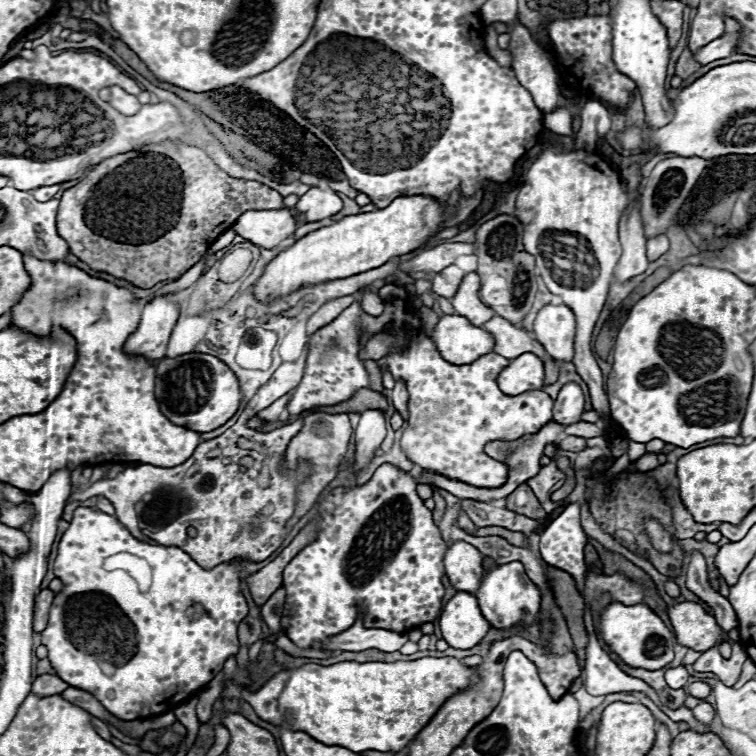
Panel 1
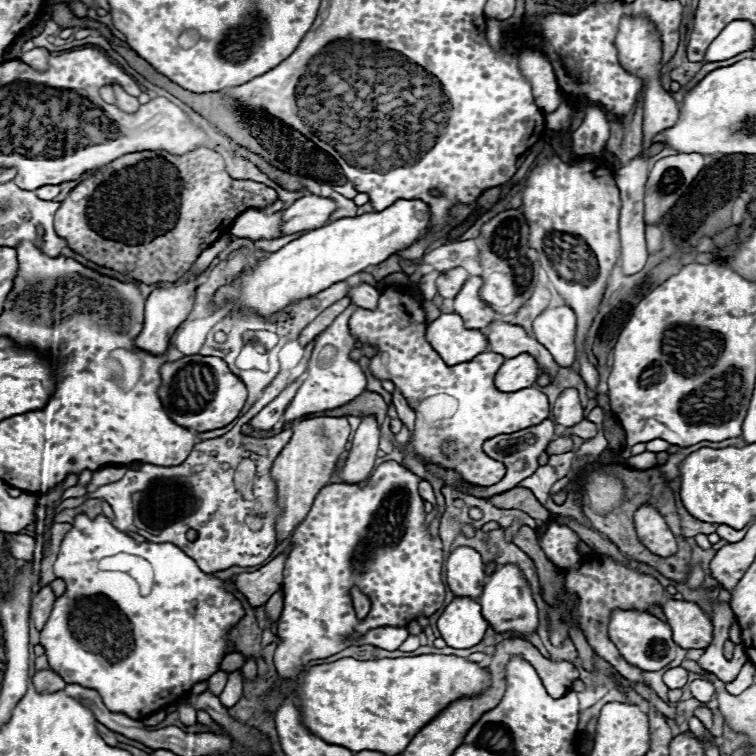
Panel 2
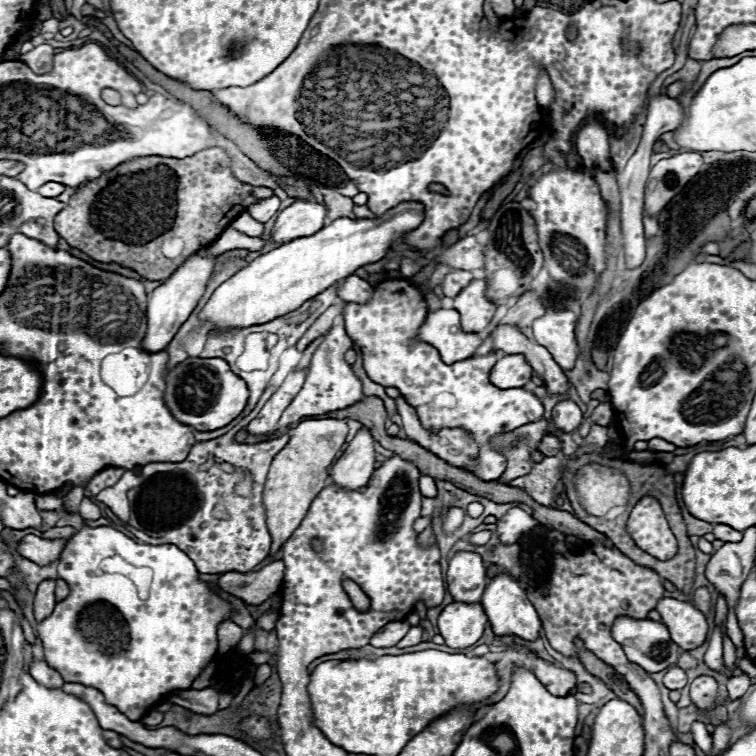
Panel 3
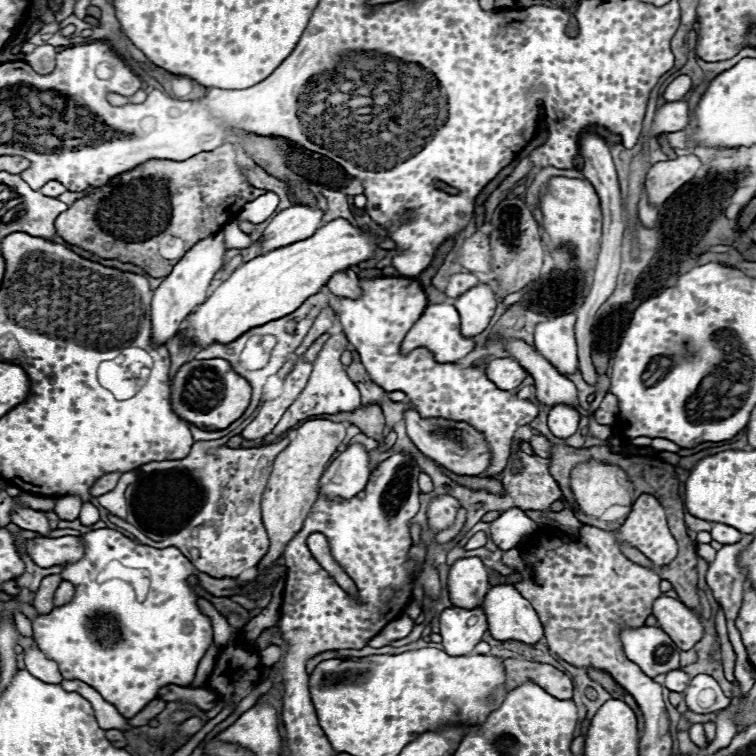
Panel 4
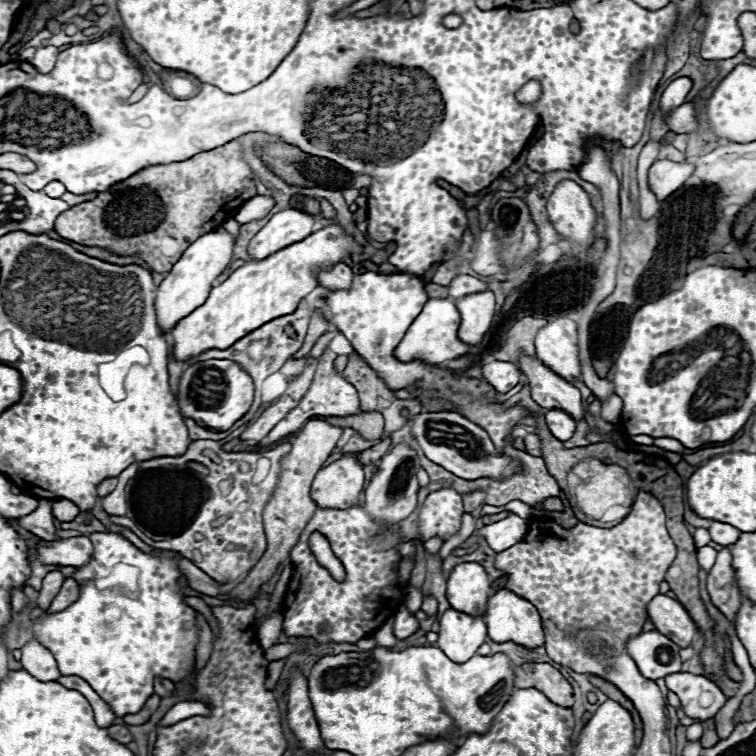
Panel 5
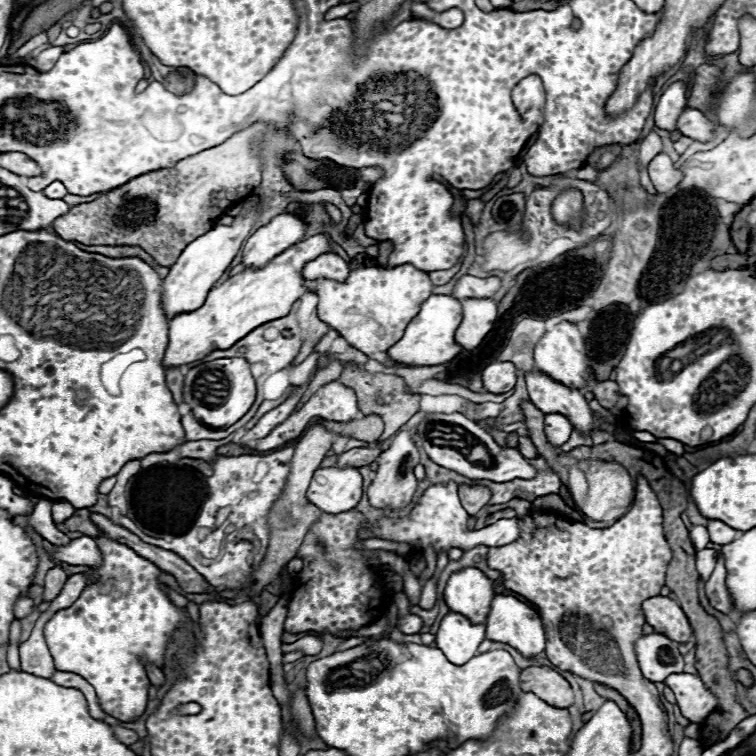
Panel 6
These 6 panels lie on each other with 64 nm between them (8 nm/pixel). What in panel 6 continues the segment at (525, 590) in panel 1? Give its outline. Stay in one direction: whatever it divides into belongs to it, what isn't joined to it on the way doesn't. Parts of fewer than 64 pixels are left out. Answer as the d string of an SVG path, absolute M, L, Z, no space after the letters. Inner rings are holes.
M496 594L494 596L490 614L486 618L486 638L494 640L494 642L510 644L526 658L532 658L544 650L544 626L542 626L538 612L530 604L518 600L512 594Z

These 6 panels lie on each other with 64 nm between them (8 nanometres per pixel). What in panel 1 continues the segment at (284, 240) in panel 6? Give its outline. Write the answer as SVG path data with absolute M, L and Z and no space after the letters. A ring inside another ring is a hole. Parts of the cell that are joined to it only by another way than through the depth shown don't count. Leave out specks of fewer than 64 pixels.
M312 186L304 196L300 196L296 208L304 214L304 222L324 220L342 210L342 198L332 188L322 190L318 186Z

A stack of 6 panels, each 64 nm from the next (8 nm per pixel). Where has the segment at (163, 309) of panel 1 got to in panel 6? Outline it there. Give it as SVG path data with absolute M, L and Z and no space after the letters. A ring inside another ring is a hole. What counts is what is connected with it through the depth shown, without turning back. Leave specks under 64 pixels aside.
M262 204L256 206L246 218L236 218L232 226L214 226L194 242L190 242L176 264L170 268L170 274L162 280L162 306L164 306L164 316L168 320L176 318L176 314L184 314L184 310L196 310L204 304L204 298L208 296L208 290L212 290L214 282L224 274L224 270L230 266L234 260L236 252L240 250L240 244L248 238L250 228L260 214Z

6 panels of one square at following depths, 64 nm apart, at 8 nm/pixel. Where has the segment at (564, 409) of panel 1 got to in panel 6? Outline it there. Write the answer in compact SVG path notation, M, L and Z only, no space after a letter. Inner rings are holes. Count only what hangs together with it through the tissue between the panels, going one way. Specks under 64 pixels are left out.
M546 414L546 436L550 444L562 446L564 442L568 442L572 430L574 426L562 414Z

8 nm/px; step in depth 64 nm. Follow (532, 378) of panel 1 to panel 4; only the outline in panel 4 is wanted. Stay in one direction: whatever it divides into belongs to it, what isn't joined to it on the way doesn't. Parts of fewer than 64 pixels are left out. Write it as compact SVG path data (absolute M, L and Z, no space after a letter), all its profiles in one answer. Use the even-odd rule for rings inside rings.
M494 358L486 368L486 376L500 390L514 390L528 378L528 372L516 358Z

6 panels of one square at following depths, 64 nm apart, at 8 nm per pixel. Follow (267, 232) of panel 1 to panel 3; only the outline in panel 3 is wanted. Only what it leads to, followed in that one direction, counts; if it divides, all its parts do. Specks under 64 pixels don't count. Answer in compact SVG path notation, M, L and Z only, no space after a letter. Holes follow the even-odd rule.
M248 212L240 214L240 216L238 216L230 226L232 226L234 230L238 230L240 234L254 236L254 238L262 236L262 234L264 234L264 228L266 228L266 224L264 224L264 222L258 222L258 220L256 220L256 218L252 218Z

